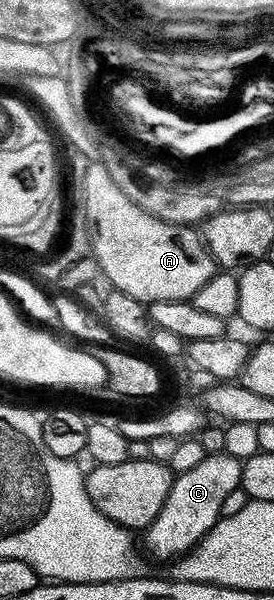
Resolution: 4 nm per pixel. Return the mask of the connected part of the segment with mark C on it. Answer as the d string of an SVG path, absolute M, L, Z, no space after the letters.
M211 453L205 456L191 471L183 471L173 478L171 495L167 495L167 503L163 503L163 511L144 530L144 552L158 557L161 561L172 562L184 557L190 549L194 549L211 531L216 521L220 521L223 499L231 495L231 491L239 488L241 483L241 461L231 455Z

